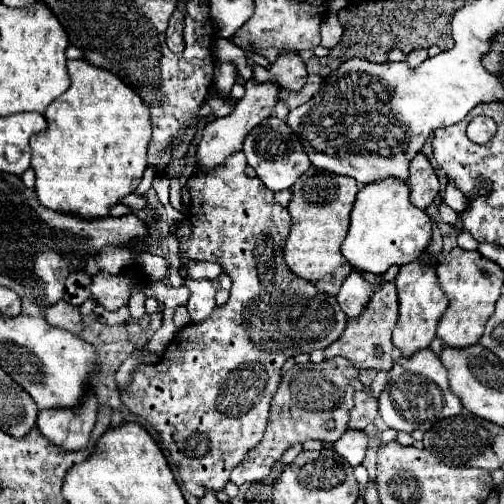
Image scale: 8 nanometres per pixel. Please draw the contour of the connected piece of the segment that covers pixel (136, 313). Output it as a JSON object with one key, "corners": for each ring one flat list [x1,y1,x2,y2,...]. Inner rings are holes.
{"corners":[[132,293,130,303,128,303,128,309,130,309,132,319,140,319,140,317,146,315,146,311,144,311,144,301,146,301,144,293]]}

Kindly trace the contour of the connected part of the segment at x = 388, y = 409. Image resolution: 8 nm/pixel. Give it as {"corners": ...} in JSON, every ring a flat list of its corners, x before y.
{"corners":[[430,349,416,351,416,355,400,357,392,369,388,371,388,385,378,397,380,417,390,429,412,433,416,429,428,431,428,425,458,415,462,411,460,399,448,387,448,375,438,359]]}

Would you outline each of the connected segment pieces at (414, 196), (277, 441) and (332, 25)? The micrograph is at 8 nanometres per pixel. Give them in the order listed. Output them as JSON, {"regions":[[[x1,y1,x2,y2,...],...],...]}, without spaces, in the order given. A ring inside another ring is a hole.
{"regions":[[[418,153,410,163,408,187,410,187,412,203,420,209,426,209,428,205,432,205,434,197,440,191,440,181,424,153]],[[334,357,330,361,322,363,306,363,306,365,294,365,280,381,280,387,272,399,272,411,268,419,266,433,262,441,248,451,248,455,234,467,230,481,236,485,256,481,262,477,268,477,268,469,276,465,276,461,284,455,286,449,290,449,294,443,304,443,308,439,324,439,328,443,334,443,340,439,340,435,346,431,350,409,354,405,352,395,354,389,350,387,350,377,356,377,358,369,344,357],[334,419,336,429,326,431,326,423]],[[330,11,328,15,330,17,324,19,324,31,322,31,322,43,320,45,324,45,326,49,332,49,340,41,340,37,344,33,344,27,342,27,336,11]]]}

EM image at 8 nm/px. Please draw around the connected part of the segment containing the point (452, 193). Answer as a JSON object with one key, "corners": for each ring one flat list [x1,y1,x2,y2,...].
{"corners":[[448,183,448,185,446,185,444,203,446,203,448,207,452,207,456,213,462,213,462,211,468,209,468,199,464,199,464,193,460,193,460,189,456,187,456,183]]}

